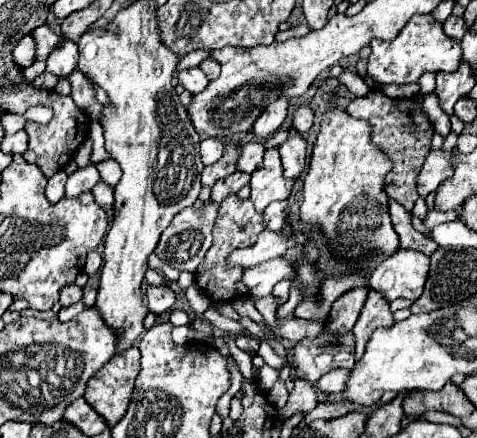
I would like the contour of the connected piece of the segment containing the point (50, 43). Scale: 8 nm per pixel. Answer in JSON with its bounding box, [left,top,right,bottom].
[31,25,61,61]

